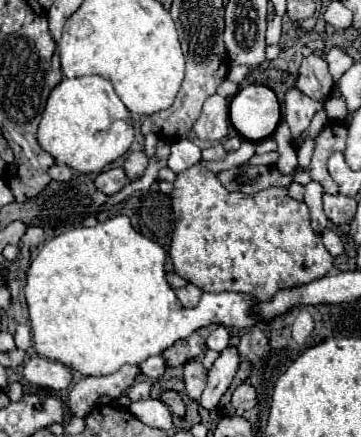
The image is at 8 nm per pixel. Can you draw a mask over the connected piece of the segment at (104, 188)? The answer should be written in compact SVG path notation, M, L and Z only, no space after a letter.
M120 166L110 168L110 170L104 170L104 172L100 172L100 174L94 178L96 188L98 188L100 192L104 192L106 196L112 196L112 194L116 194L118 190L122 190L126 182L128 182L126 172L124 172L124 168L120 168Z

